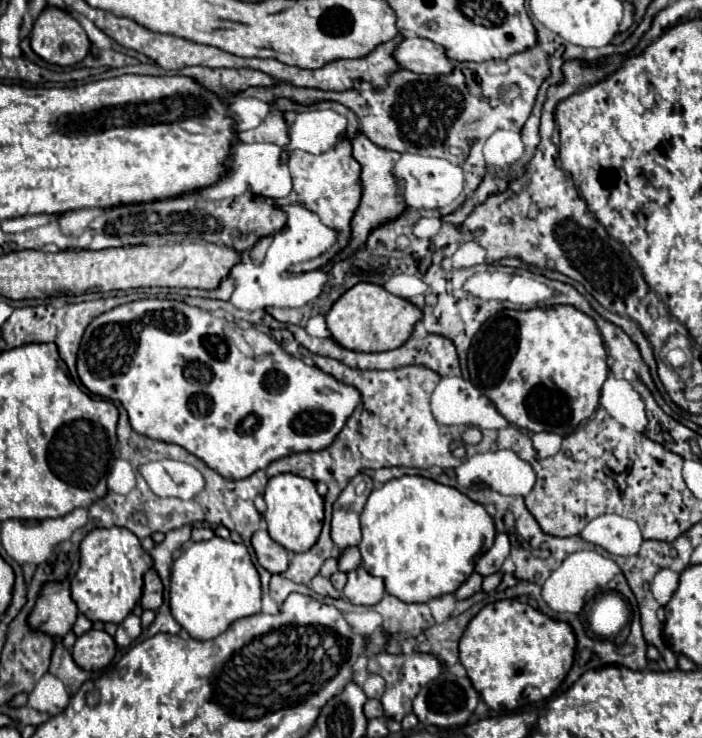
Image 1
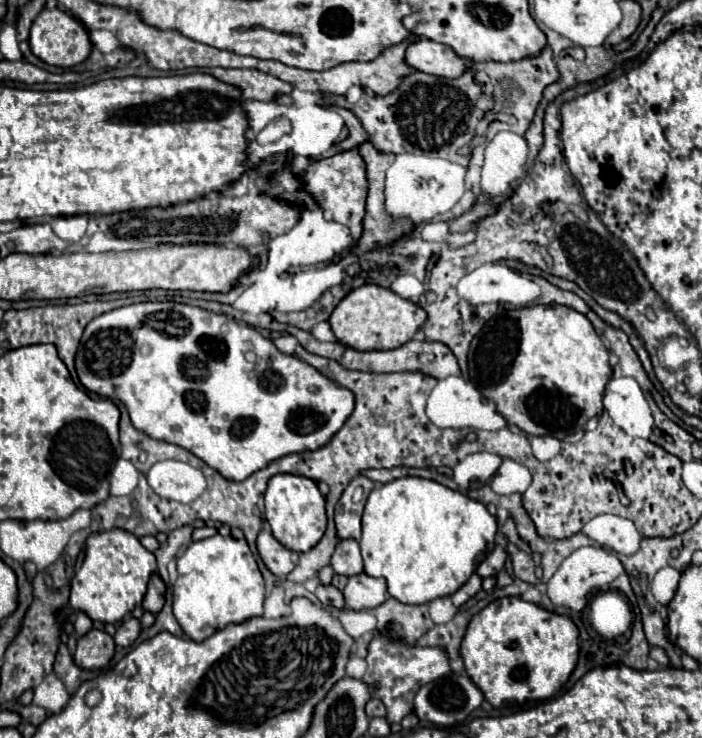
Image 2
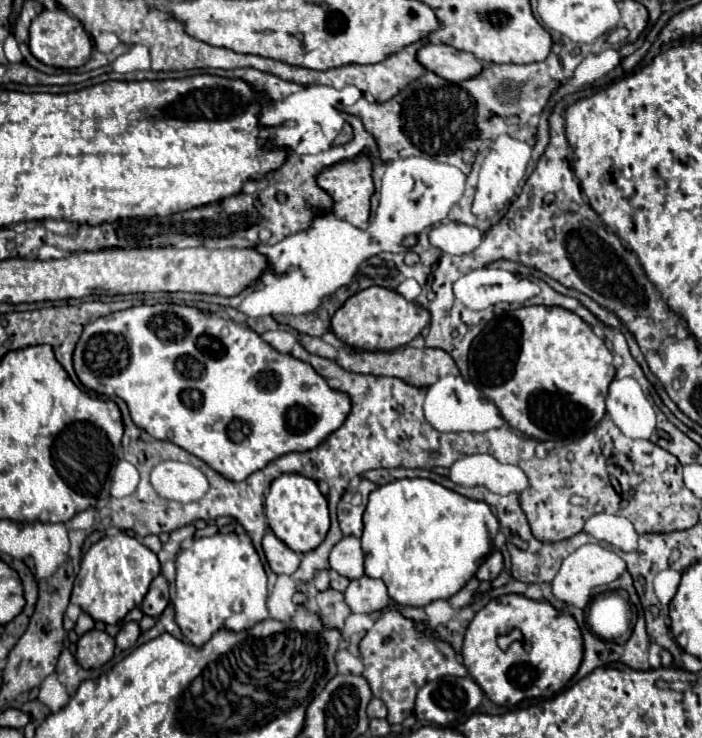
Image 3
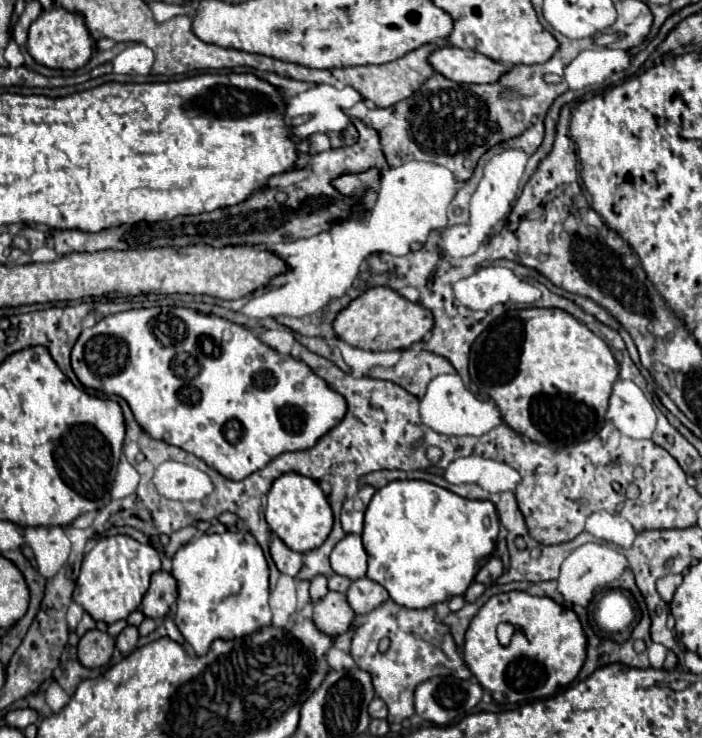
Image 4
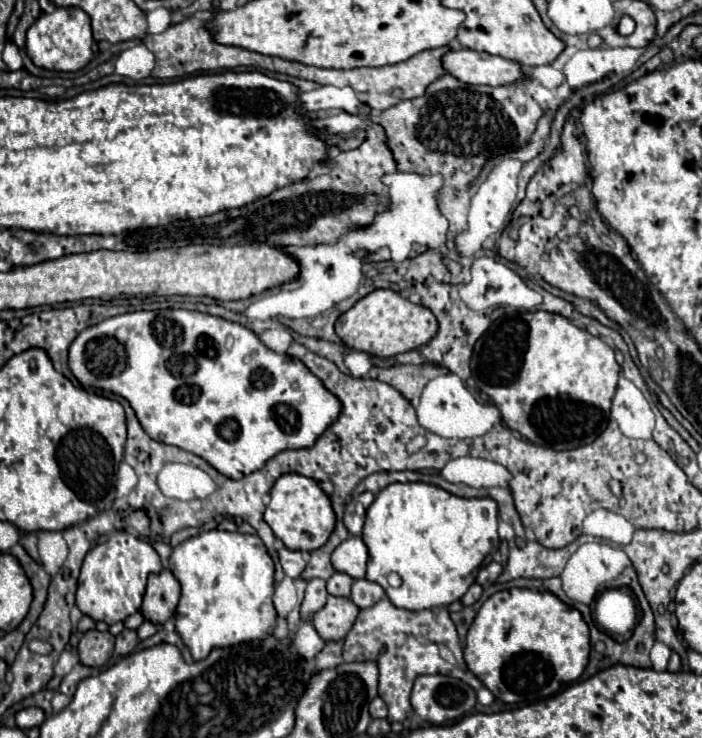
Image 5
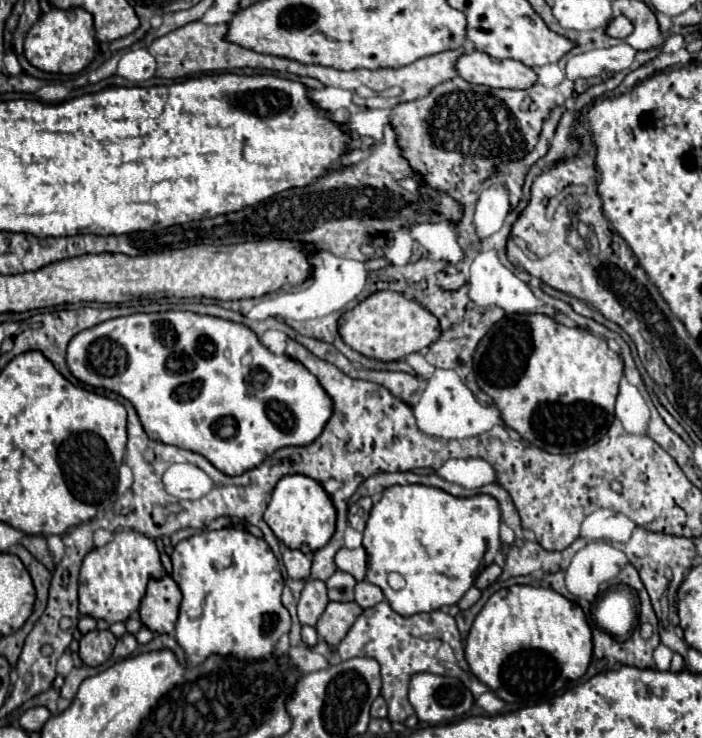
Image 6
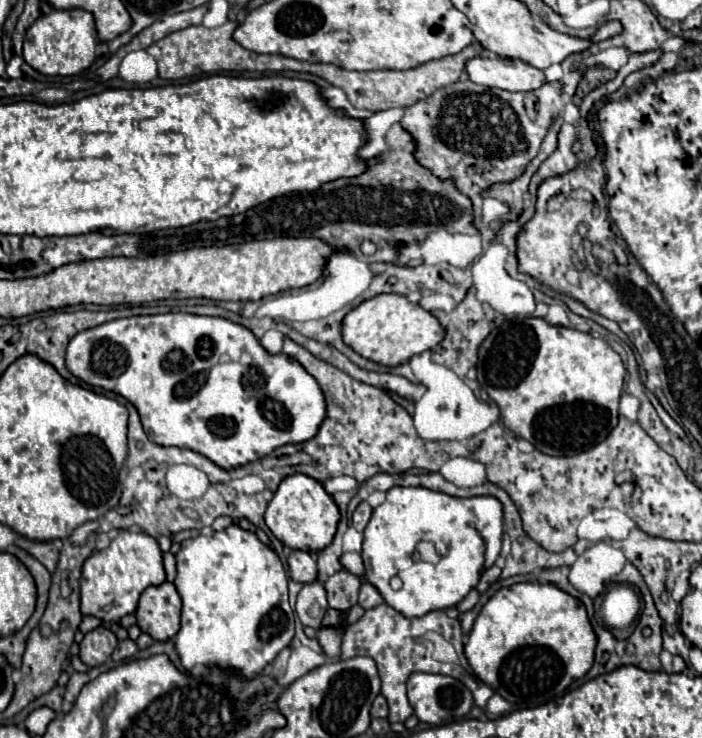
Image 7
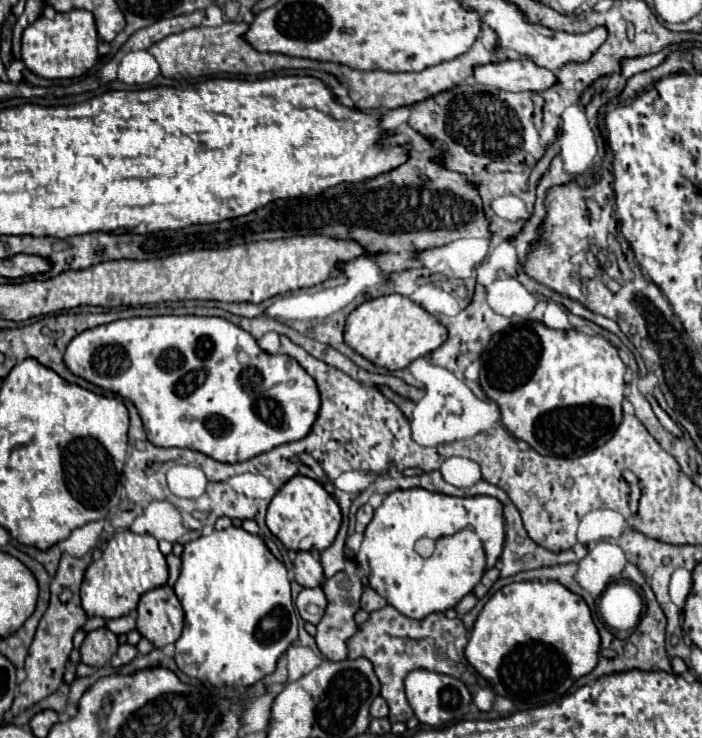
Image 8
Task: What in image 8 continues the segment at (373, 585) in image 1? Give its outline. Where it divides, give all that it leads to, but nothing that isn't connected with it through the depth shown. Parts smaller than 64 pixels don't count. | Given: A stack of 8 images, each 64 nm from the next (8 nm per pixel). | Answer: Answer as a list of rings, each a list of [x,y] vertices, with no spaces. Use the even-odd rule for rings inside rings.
[[[364,588],[362,600],[360,600],[360,608],[362,610],[366,610],[370,614],[370,612],[376,612],[376,610],[380,610],[384,606],[386,606],[386,600],[378,592],[374,592],[372,588]]]

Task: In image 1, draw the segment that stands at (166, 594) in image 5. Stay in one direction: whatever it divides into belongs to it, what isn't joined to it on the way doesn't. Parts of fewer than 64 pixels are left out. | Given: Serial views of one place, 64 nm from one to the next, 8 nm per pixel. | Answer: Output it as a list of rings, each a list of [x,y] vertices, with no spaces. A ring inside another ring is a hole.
[[[148,570],[146,576],[144,576],[144,590],[142,590],[142,608],[148,608],[148,610],[158,610],[160,604],[162,604],[162,582],[156,574],[156,570]]]

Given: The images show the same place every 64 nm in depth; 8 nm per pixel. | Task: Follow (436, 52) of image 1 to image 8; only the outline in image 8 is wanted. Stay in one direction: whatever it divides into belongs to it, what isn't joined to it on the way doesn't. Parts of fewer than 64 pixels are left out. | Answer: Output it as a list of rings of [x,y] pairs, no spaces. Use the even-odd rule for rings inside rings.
[[[506,60],[502,64],[486,64],[474,70],[480,84],[508,92],[542,92],[556,84],[556,74],[540,68],[532,60]]]

